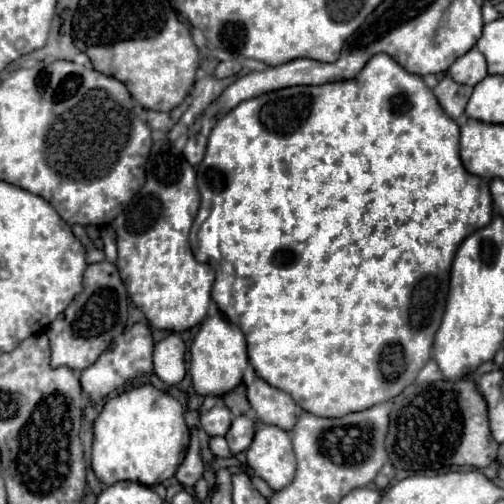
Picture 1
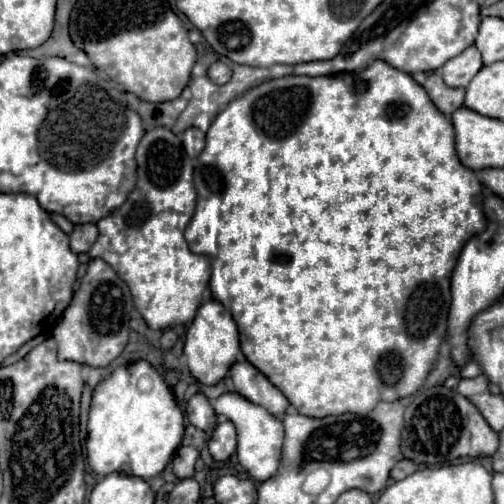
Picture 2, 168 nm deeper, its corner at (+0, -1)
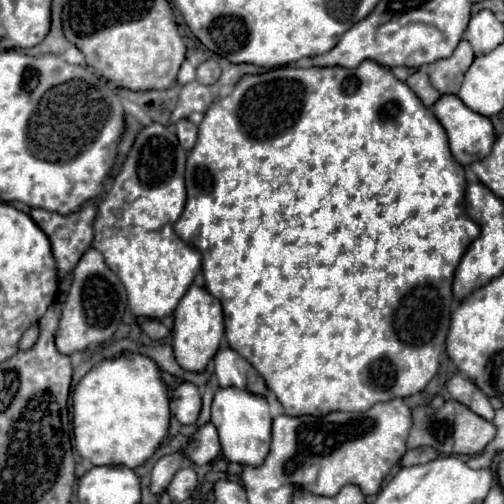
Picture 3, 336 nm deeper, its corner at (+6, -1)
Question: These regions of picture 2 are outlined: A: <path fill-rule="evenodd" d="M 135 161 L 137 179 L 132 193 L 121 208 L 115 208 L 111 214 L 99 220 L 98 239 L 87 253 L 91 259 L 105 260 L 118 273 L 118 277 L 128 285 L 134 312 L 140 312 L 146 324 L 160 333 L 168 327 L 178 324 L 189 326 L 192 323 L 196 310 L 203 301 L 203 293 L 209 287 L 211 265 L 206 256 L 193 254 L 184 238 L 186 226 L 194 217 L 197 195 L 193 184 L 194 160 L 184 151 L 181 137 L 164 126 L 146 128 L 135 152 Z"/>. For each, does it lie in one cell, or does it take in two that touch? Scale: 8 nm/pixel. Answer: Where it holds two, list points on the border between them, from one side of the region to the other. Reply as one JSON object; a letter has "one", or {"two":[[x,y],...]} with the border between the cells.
{"A":"one"}

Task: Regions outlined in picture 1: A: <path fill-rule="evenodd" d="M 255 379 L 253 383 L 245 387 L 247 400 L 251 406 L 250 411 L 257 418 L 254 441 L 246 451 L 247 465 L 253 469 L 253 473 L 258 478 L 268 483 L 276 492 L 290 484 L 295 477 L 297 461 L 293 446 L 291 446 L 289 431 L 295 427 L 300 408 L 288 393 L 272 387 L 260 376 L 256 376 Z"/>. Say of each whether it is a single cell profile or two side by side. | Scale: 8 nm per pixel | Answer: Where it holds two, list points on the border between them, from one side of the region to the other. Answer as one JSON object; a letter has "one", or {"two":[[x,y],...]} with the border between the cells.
{"A":{"two":[[257,422],[274,424],[288,432]]}}

